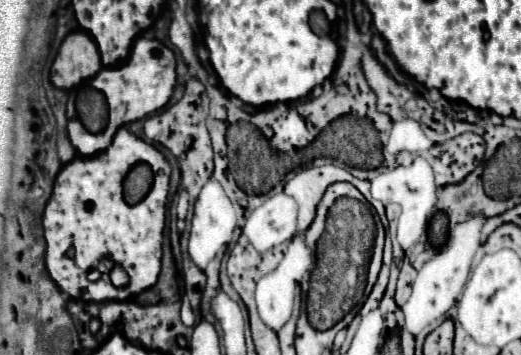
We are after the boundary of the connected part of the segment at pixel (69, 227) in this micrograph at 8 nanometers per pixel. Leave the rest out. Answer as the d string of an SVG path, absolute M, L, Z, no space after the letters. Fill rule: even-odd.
M125 128L117 132L113 144L101 156L87 160L73 158L61 168L43 214L47 240L45 266L61 292L75 300L111 302L137 296L157 282L161 270L169 174L171 168L165 156ZM139 162L153 168L155 182L147 198L140 202L140 207L132 207L123 200L123 180ZM113 264L121 264L127 270L131 278L127 288L115 288L111 284L109 272ZM91 270L97 270L101 278L91 282L87 278Z

